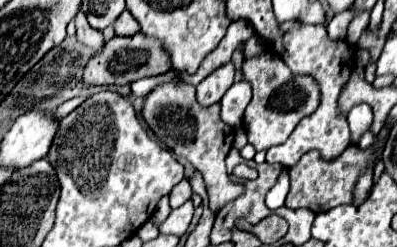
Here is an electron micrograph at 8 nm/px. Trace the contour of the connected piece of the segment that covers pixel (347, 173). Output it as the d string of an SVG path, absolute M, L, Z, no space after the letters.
M349 145L337 159L325 161L319 151L305 153L297 165L289 169L291 177L291 191L287 195L285 207L307 207L313 213L329 211L337 205L351 203L353 199L353 187L357 183L357 177L363 173L367 159L371 157L371 149L361 151L357 145Z

